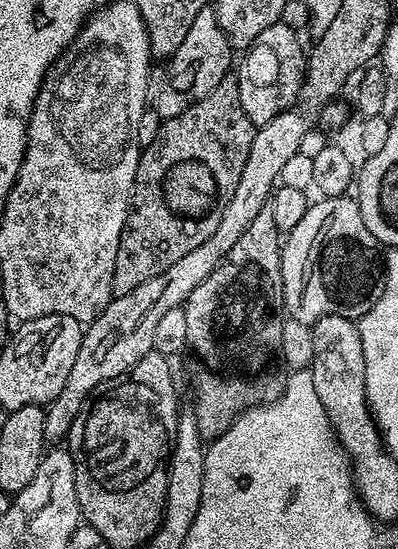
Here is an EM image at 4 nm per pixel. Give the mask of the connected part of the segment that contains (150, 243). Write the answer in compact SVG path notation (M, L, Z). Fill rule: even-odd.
M233 75L222 79L211 95L199 99L187 107L187 111L168 118L162 125L165 126L158 131L157 138L142 148L137 174L133 177L129 214L121 236L119 255L115 255L113 292L117 295L135 291L139 283L147 283L147 279L163 275L163 271L179 263L187 251L195 251L199 243L211 239L215 227L219 227L219 219L223 219L223 207L227 207L227 203L231 203L231 195L235 195L235 186L239 183L239 175L243 175L247 151L251 151L255 132L253 120L241 106L237 79Z

